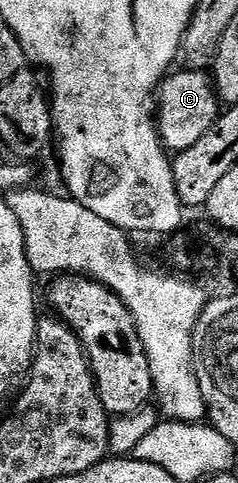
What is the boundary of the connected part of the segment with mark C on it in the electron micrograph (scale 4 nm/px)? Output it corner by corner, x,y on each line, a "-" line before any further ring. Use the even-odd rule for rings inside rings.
182,68
182,71
171,73
163,81
156,94
156,125
158,127
158,137
161,138
163,147
167,151
177,152
187,150
196,144
212,128
212,124
220,117
220,99
216,93
216,87
211,75
205,70
191,70

